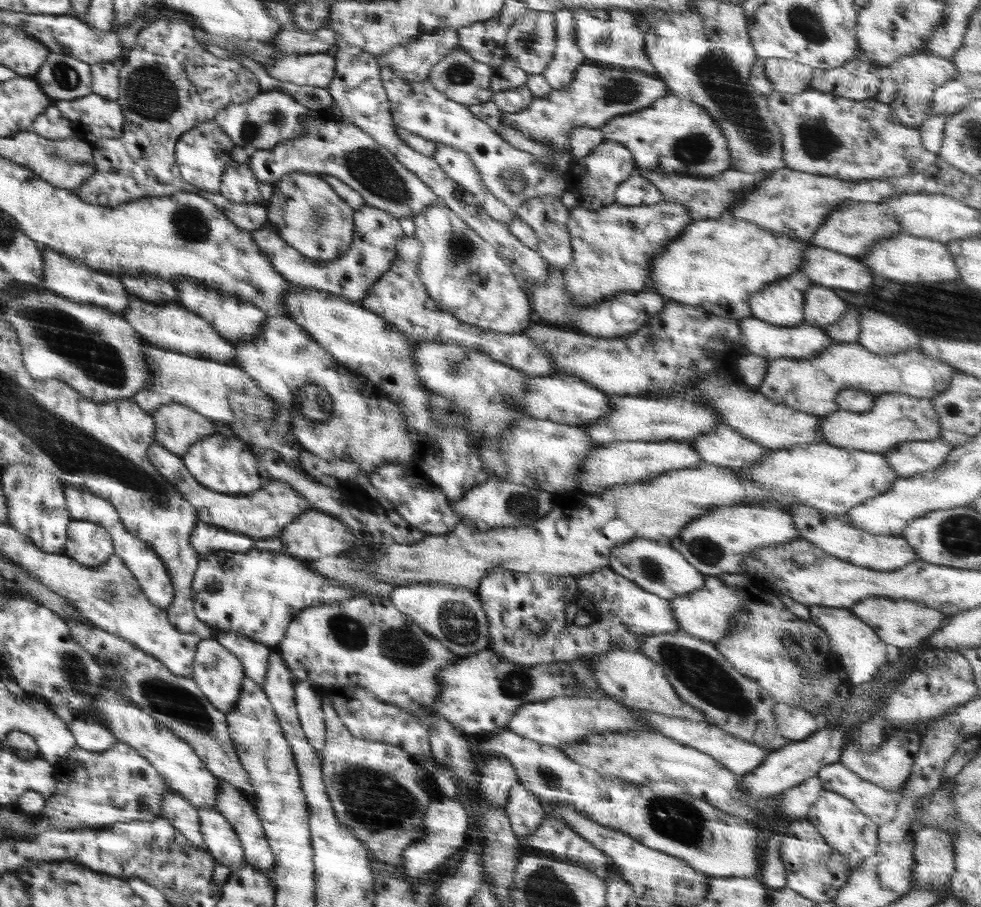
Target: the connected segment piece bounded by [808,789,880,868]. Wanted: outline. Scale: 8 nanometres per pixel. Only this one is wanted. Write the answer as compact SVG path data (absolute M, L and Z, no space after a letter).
M822 789L816 802L810 807L809 821L820 832L829 846L840 852L850 863L850 868L855 868L865 859L877 854L876 847L879 845L878 829L868 815L865 815L848 798L829 790Z

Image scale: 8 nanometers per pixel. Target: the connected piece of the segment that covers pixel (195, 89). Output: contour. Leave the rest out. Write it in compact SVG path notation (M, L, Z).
M156 13L139 33L139 40L128 52L128 59L119 65L119 93L115 101L120 104L124 114L122 134L118 138L98 139L90 144L95 150L95 163L98 167L95 174L90 176L75 193L90 204L105 207L119 207L121 204L147 196L168 196L177 192L198 193L206 196L239 228L258 230L264 226L268 218L265 204L236 204L224 198L219 192L201 190L182 178L176 164L175 144L184 132L202 122L213 120L220 109L231 104L244 104L262 92L256 76L250 69L240 65L235 59L218 58L208 52L194 39L193 30L194 28L180 17Z

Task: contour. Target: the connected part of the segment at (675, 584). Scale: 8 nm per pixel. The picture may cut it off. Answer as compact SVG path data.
M631 540L616 545L610 552L608 566L620 576L631 580L640 588L651 592L660 598L674 600L700 590L705 583L705 574L694 568L675 548L667 541Z

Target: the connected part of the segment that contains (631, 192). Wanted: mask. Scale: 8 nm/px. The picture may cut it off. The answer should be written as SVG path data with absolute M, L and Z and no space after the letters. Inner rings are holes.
M634 169L630 176L619 184L615 196L616 204L628 207L650 206L663 201L660 189L644 178L637 169Z

